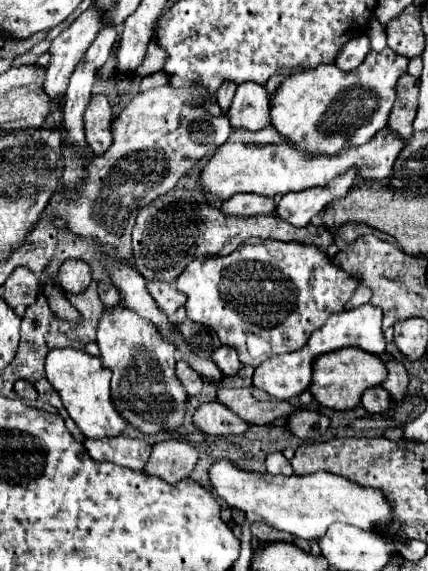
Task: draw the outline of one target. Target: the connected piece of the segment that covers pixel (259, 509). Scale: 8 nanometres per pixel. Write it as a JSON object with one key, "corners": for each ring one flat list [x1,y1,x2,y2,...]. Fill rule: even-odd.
{"corners":[[218,460,210,468,210,482,228,506,242,510,252,522,268,524,302,540,320,540,332,522,352,524,362,530,374,530,376,526,388,526,392,522,392,502,384,498,384,492,360,486,340,474,272,476,246,472,236,468,230,460]]}

